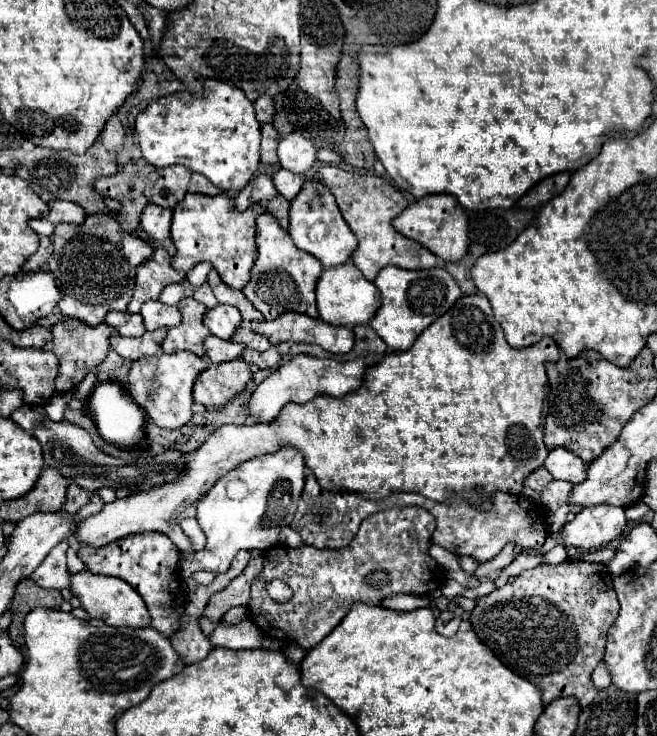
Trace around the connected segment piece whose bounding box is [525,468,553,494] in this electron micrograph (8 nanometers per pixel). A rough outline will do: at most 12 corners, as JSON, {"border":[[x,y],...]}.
{"border":[[545,468],[527,476],[525,486],[541,494],[551,482]]}

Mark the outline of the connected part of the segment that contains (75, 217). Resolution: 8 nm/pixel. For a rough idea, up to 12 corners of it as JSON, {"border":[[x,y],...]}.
{"border":[[75,202],[49,204],[49,222],[83,224],[85,212]]}

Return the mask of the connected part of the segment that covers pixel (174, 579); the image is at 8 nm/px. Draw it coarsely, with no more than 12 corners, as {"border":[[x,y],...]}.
{"border":[[159,532],[79,546],[89,572],[131,584],[151,626],[185,616],[179,548]]}

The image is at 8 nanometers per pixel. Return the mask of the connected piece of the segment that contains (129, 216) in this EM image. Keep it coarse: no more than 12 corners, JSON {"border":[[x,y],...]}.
{"border":[[131,160],[93,190],[121,204],[113,218],[127,234],[151,202],[173,208],[191,170]]}

